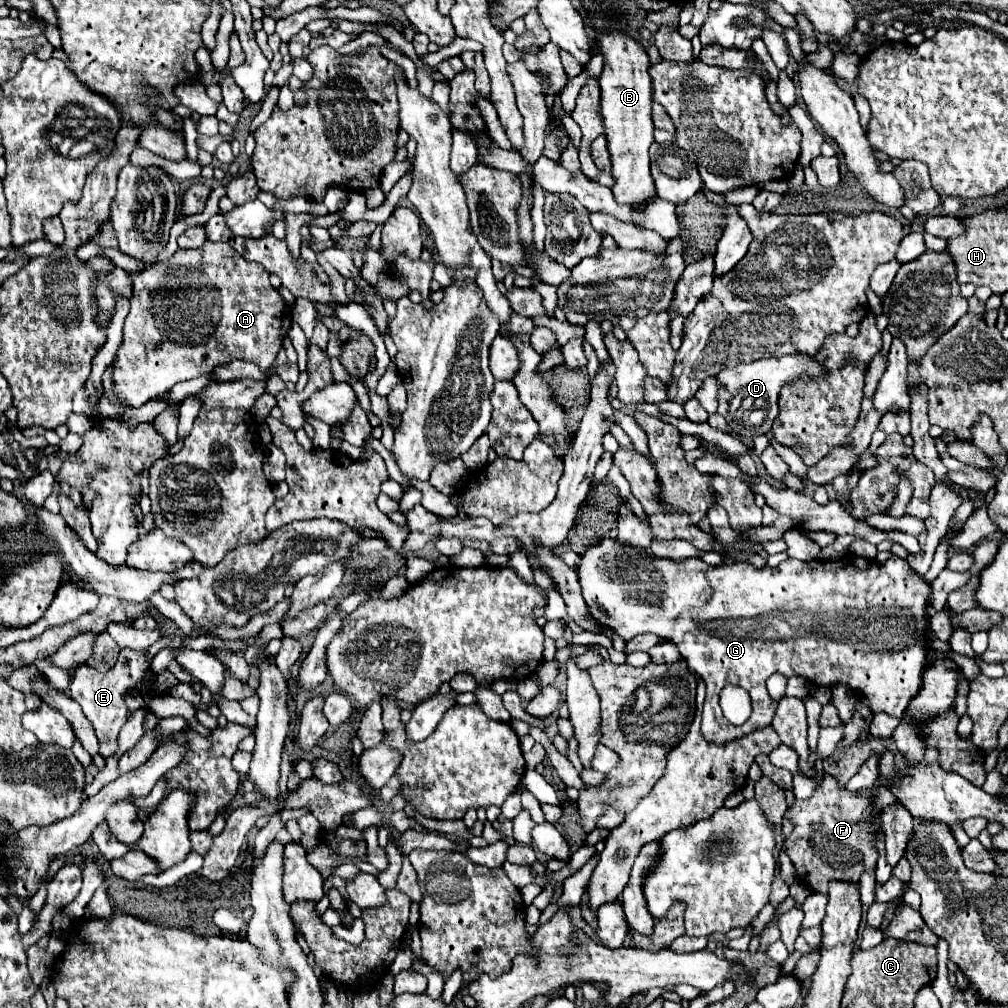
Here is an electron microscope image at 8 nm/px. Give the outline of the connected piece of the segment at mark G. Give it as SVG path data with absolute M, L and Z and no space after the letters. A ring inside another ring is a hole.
M602 539L580 555L576 573L586 607L598 625L616 631L624 641L640 633L654 633L680 649L688 667L706 683L702 733L710 743L732 741L772 723L778 705L766 691L766 679L772 673L782 673L786 677L800 675L824 687L846 683L850 689L868 697L874 713L886 711L898 719L902 719L902 713L922 685L928 657L924 641L928 631L926 603L930 587L900 557L890 557L884 565L856 555L806 563L786 559L776 569L764 567L758 571L746 561L710 567L698 557L688 561L660 559L654 557L650 549L636 549L620 545L616 539ZM728 683L740 685L750 693L752 715L744 727L732 725L722 715L718 693Z

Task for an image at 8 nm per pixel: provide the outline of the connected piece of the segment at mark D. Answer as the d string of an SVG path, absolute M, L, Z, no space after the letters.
M802 353L784 355L780 359L758 359L752 363L740 363L734 369L722 369L716 375L718 413L734 429L734 433L738 433L742 437L766 435L772 429L772 423L778 415L778 391L780 391L780 387L802 373L806 373L808 377L820 379L824 375L824 371L826 369L822 365L818 365L808 355L802 355Z

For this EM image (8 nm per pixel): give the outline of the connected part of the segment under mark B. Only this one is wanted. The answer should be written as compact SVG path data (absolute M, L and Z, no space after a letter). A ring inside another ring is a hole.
M614 29L608 33L598 33L600 55L604 55L604 71L600 75L600 113L606 127L606 141L612 161L612 175L616 183L612 185L612 193L620 205L630 205L638 209L646 205L656 195L656 187L650 175L648 147L654 143L652 137L652 79L648 75L648 55L640 41L624 35ZM614 165L630 165L630 167L614 167ZM618 171L628 171L624 181L618 181Z

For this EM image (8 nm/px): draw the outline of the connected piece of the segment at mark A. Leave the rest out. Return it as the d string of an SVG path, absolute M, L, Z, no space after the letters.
M206 241L200 249L180 249L168 261L136 273L132 283L130 313L124 323L122 345L112 361L112 383L118 403L142 407L152 397L170 391L176 383L210 373L216 365L244 359L268 369L282 349L292 315L280 293L270 285L270 273L244 261L230 245Z

